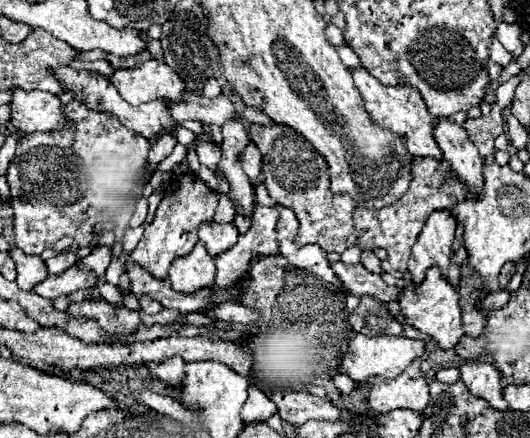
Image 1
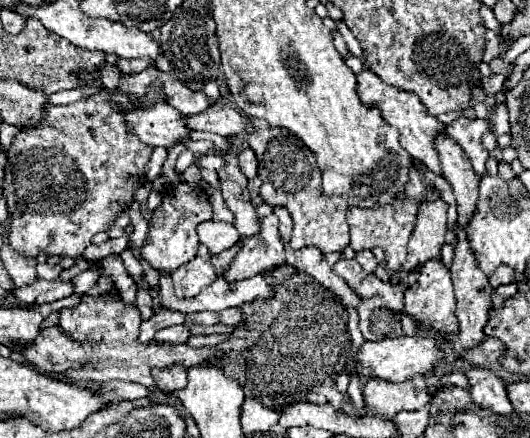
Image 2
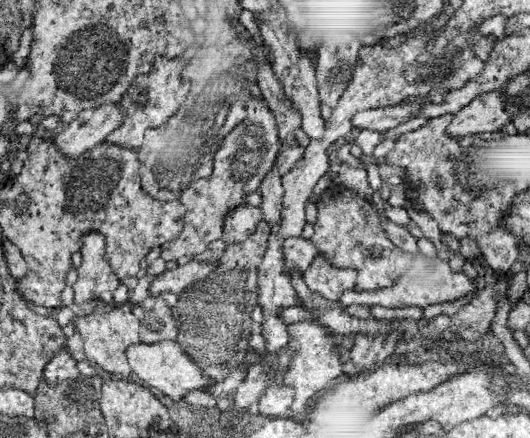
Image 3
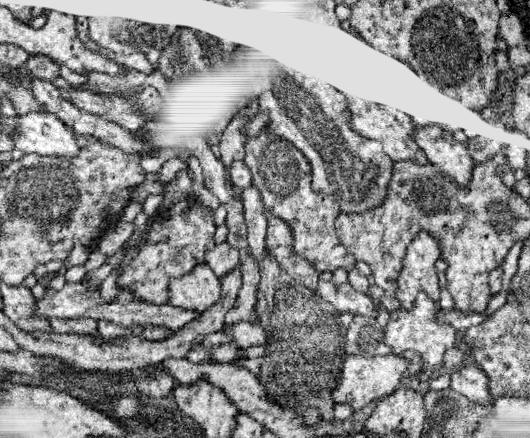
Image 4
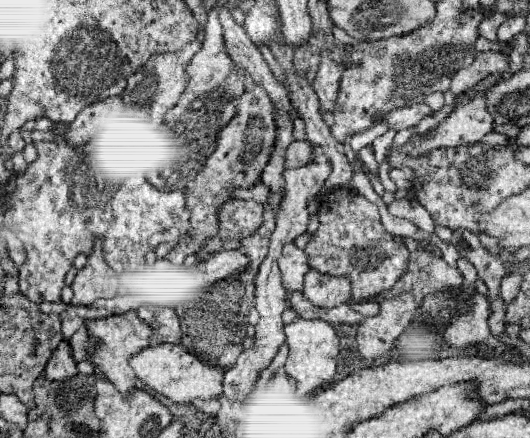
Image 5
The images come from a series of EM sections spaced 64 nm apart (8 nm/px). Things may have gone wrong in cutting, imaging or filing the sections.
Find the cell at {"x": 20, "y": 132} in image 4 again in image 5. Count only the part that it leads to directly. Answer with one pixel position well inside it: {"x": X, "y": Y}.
{"x": 469, "y": 124}

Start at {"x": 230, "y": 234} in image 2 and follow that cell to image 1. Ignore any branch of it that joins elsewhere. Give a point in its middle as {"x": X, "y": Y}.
{"x": 219, "y": 238}

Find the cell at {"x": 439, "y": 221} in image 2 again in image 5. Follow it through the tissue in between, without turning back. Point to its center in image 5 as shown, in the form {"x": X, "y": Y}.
{"x": 97, "y": 281}

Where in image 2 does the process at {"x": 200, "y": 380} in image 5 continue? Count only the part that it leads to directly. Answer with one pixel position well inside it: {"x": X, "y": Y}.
{"x": 394, "y": 360}

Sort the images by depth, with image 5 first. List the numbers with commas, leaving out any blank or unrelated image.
5, 3, 4, 1, 2

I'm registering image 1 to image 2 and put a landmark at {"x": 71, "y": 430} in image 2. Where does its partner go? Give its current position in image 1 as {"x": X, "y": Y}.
{"x": 68, "y": 432}

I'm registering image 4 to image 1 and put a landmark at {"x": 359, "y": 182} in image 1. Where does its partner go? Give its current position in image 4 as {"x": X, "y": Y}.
{"x": 342, "y": 187}

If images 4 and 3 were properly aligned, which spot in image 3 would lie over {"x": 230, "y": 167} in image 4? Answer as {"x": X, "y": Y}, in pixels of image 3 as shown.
{"x": 295, "y": 157}

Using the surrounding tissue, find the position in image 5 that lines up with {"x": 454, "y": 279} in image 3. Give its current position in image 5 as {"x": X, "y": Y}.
{"x": 452, "y": 275}

